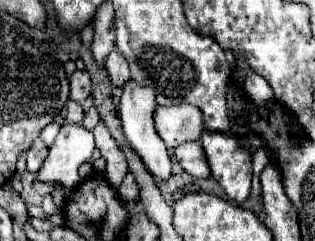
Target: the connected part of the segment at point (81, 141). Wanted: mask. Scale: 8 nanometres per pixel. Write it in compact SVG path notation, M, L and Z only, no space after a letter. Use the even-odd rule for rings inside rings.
M64 123L56 135L50 153L38 171L38 179L44 183L60 181L64 187L74 189L80 183L78 167L94 155L94 135L84 125Z

